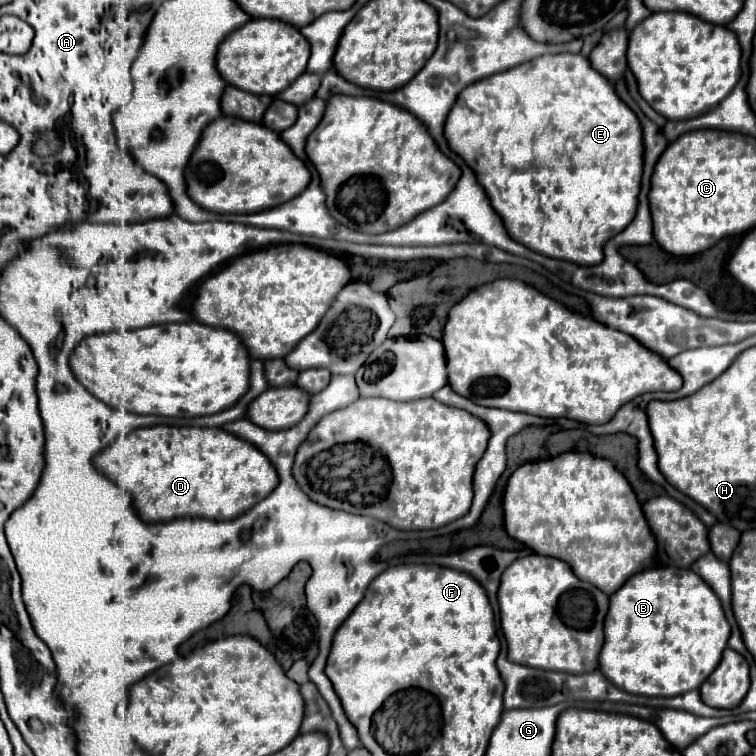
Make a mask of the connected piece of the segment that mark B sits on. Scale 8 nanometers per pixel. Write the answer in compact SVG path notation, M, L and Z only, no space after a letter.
M656 567L632 575L624 587L610 597L610 609L604 621L604 647L600 651L600 671L622 691L648 695L648 697L672 697L684 691L698 689L704 679L720 663L720 655L730 639L730 623L724 615L718 595L708 583L690 569Z

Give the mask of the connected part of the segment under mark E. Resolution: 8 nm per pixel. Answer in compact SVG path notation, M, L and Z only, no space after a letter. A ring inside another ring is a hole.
M558 53L558 55L542 55L508 71L496 73L488 79L480 79L468 85L458 101L454 103L444 129L452 151L456 151L476 173L480 185L486 189L492 207L502 217L504 227L518 243L524 243L536 253L546 257L572 261L576 265L596 265L604 259L604 243L612 239L612 235L624 231L628 223L634 219L638 209L638 195L642 185L642 167L644 167L644 141L642 141L642 125L636 113L616 95L614 85L608 83L598 71L592 71L592 65L580 53Z

